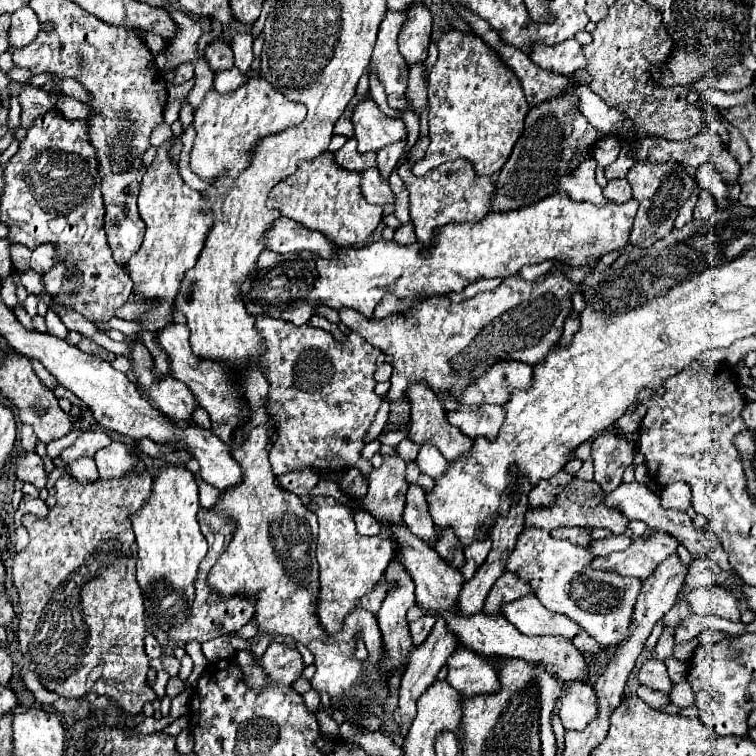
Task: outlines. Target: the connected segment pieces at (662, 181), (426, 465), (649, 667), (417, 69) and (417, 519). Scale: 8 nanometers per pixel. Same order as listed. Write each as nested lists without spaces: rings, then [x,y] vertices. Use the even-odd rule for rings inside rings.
[[[638,161],[630,173],[628,181],[634,191],[634,199],[638,199],[640,207],[634,217],[634,227],[630,231],[630,245],[636,247],[650,247],[658,239],[666,237],[674,229],[674,219],[684,205],[684,201],[694,191],[696,181],[684,171],[684,165],[678,163],[650,163],[650,161]]]
[[[422,445],[420,453],[418,453],[418,459],[416,459],[416,465],[420,467],[420,471],[428,477],[440,477],[446,473],[448,469],[448,461],[442,457],[442,453],[436,449],[436,447],[430,447],[430,445]]]
[[[658,659],[646,661],[640,667],[638,679],[640,679],[642,685],[646,685],[650,689],[658,689],[662,693],[670,693],[670,689],[672,689],[672,681],[666,673],[666,667],[664,667],[664,663],[658,663]]]
[[[424,65],[410,67],[410,79],[408,79],[408,99],[416,113],[420,113],[428,103],[428,93],[426,93],[428,81],[422,77],[422,71],[424,71]]]
[[[410,483],[408,487],[408,493],[406,493],[406,507],[404,507],[404,523],[408,525],[408,529],[424,539],[428,545],[434,543],[434,523],[430,519],[430,513],[428,513],[428,503],[426,503],[426,491],[416,485],[416,483]]]

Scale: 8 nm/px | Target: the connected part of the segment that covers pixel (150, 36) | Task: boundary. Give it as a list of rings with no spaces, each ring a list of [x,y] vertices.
[[[144,31],[144,42],[146,47],[148,47],[154,55],[158,55],[158,51],[164,51],[164,49],[166,49],[164,39],[162,39],[160,35],[156,35],[156,33],[150,33],[150,31]]]

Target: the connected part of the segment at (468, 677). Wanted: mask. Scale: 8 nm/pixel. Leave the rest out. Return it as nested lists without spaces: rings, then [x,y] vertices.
[[[456,647],[456,651],[446,659],[446,667],[446,681],[464,697],[498,691],[500,681],[496,669],[466,647]]]

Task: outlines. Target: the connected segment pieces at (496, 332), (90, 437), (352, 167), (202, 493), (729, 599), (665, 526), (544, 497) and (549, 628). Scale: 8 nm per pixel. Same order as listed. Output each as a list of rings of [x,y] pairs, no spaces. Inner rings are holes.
[[[552,269],[546,277],[530,283],[520,275],[508,277],[494,291],[480,293],[458,305],[450,297],[432,297],[416,303],[404,317],[388,315],[386,319],[366,319],[356,311],[340,311],[340,319],[346,327],[358,331],[370,345],[384,355],[394,357],[392,387],[388,399],[406,399],[408,385],[426,381],[440,397],[446,409],[462,407],[454,395],[482,377],[492,363],[502,359],[516,359],[524,363],[542,363],[550,347],[554,347],[562,335],[566,315],[572,311],[570,293],[580,285],[574,285],[558,269]]]
[[[90,429],[90,431],[84,431],[70,447],[66,447],[62,453],[60,453],[60,459],[64,461],[64,463],[70,463],[70,461],[74,461],[74,459],[78,459],[78,457],[94,457],[94,453],[98,451],[98,449],[104,449],[104,447],[108,447],[112,443],[112,439],[110,439],[110,435],[106,435],[104,431],[100,431],[100,429]]]
[[[348,139],[342,149],[338,149],[334,153],[334,161],[338,163],[338,167],[346,169],[346,171],[366,171],[370,167],[376,165],[376,153],[364,153],[360,155],[356,151],[356,143],[354,139]]]
[[[201,482],[199,484],[199,501],[200,506],[204,509],[212,508],[215,503],[218,503],[218,495],[222,495],[218,489],[210,487],[208,483]]]
[[[682,585],[682,589],[676,595],[676,603],[684,601],[694,615],[710,615],[710,617],[722,617],[728,621],[738,621],[738,601],[724,591],[718,585],[706,585],[688,589]]]
[[[622,483],[618,489],[614,489],[612,493],[606,493],[606,503],[612,507],[620,507],[620,511],[628,517],[628,519],[636,519],[636,521],[644,521],[650,529],[656,531],[664,531],[668,535],[674,535],[674,539],[678,539],[692,555],[696,557],[706,557],[708,555],[708,529],[694,529],[692,521],[686,513],[674,511],[674,509],[664,509],[660,505],[660,497],[654,495],[646,485],[640,483]]]
[[[560,471],[558,475],[538,483],[530,493],[528,493],[528,507],[530,509],[538,509],[538,507],[548,507],[556,501],[556,495],[562,491],[562,487],[566,487],[566,483],[570,483],[574,479],[572,473]]]
[[[524,595],[522,599],[502,603],[500,613],[524,635],[552,635],[564,637],[578,647],[578,651],[598,653],[602,645],[598,645],[582,627],[578,627],[572,619],[562,613],[548,611],[534,595]]]

